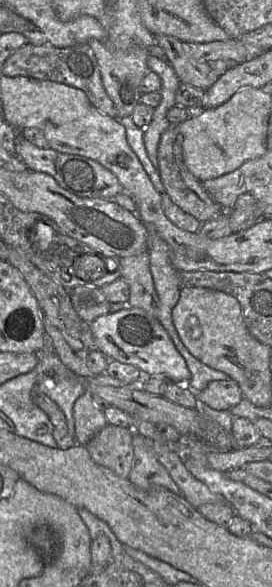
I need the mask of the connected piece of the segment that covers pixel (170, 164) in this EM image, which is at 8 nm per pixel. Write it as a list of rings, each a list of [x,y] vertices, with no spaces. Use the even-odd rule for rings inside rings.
[[[172,124],[162,135],[158,146],[159,174],[166,193],[184,212],[204,223],[222,214],[222,208],[203,188],[202,182],[187,169],[183,158],[183,135]]]

